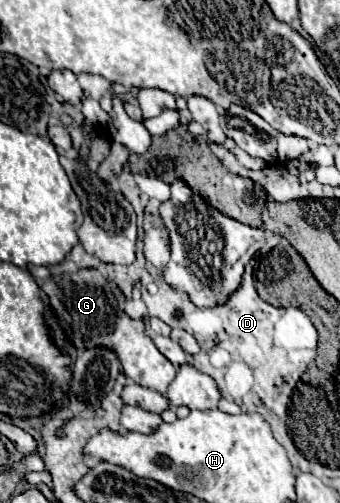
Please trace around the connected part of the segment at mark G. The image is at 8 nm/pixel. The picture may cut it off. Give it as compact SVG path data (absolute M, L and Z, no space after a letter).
M82 268L78 272L60 274L44 280L40 288L50 298L50 304L58 316L60 326L66 330L66 336L74 342L76 348L94 348L110 346L118 352L122 370L128 378L144 388L152 388L160 394L166 394L170 382L176 378L176 366L158 352L154 342L144 334L142 320L130 320L124 312L124 300L120 290L102 278L94 268Z

